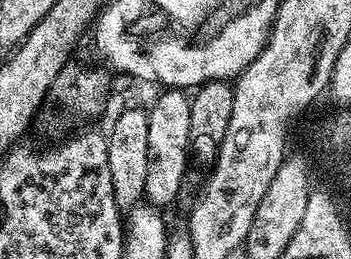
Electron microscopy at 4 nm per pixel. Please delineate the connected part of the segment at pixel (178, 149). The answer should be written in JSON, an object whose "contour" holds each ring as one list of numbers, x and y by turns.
{"contour":[[178,88,165,89,154,108,149,109,147,132,147,184,145,197,147,201,160,208,160,198,164,198,164,208,176,202,184,176,186,174,186,152,190,128,189,97]]}

